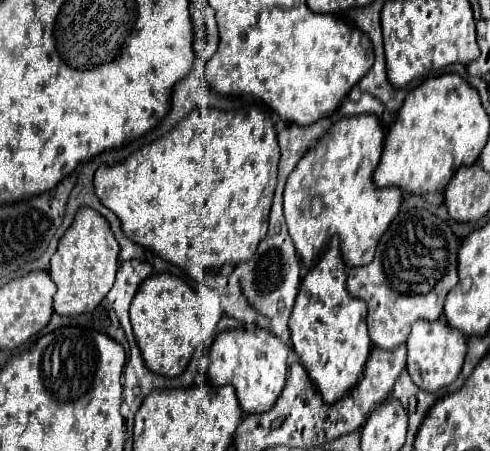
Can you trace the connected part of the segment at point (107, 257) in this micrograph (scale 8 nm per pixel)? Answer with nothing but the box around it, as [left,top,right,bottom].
[49,207,119,315]

